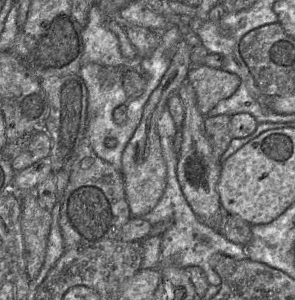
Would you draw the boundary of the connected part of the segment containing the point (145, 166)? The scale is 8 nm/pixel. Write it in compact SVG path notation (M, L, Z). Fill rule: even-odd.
M192 28L182 30L183 38L171 59L171 64L162 78L159 86L151 94L139 126L134 132L122 154L122 175L124 178L126 199L132 217L142 217L149 213L158 203L166 186L167 168L162 155L160 137L157 132L157 121L166 108L168 99L176 94L180 87L187 82L191 70L191 52L199 44L200 39Z

